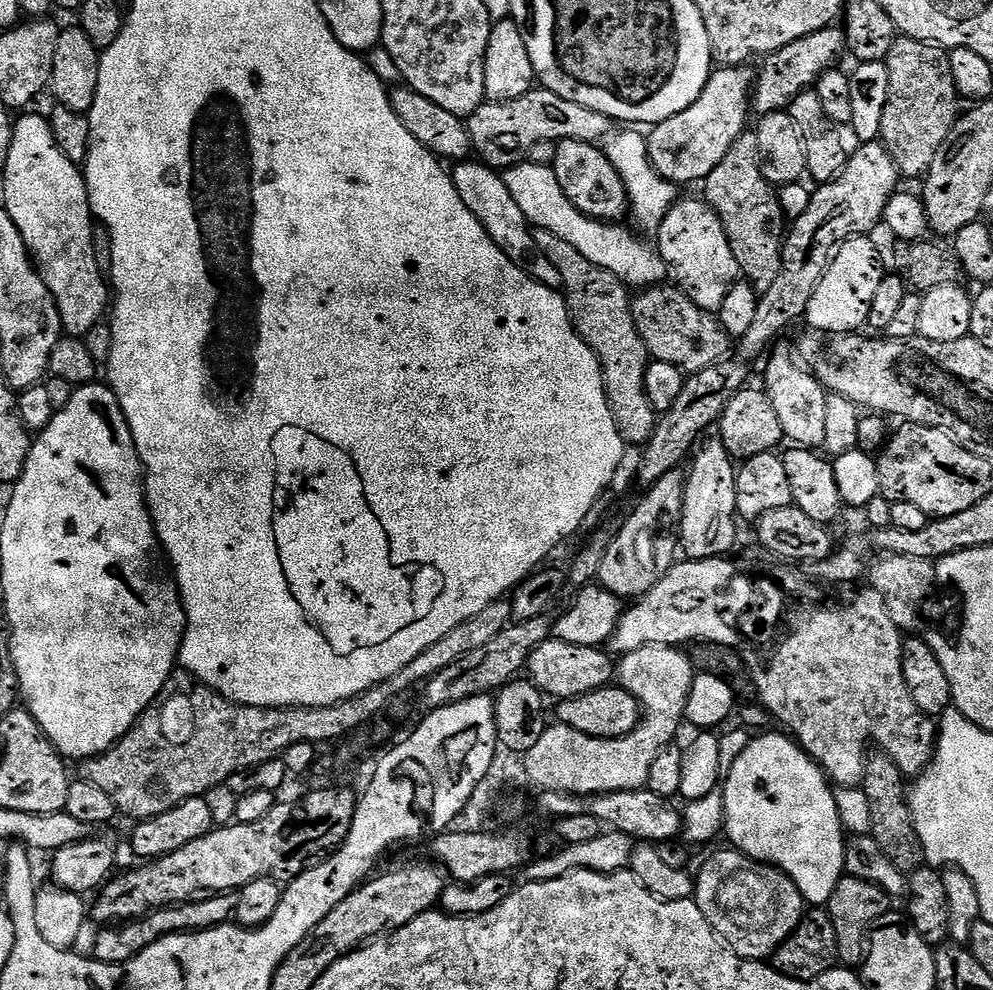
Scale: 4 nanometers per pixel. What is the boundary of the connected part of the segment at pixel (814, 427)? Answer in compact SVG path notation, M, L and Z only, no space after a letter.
M777 343L771 349L767 357L768 369L764 372L762 384L770 401L774 402L774 410L777 411L785 437L797 447L816 450L823 447L826 438L826 404L829 393L817 382L811 371L801 363L794 348L794 353L792 353L791 346L784 343Z

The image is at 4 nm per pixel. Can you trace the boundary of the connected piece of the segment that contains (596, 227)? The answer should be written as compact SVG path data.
M519 167L507 169L503 173L503 180L533 229L550 230L550 234L563 238L574 246L574 250L578 250L578 254L582 254L582 258L590 258L594 266L610 270L610 274L617 276L629 289L655 288L667 279L668 267L653 245L651 248L646 241L639 240L630 229L620 228L624 226L619 223L591 220L582 214L572 205L570 198L562 194L562 186L558 186L556 176L520 176L520 171Z

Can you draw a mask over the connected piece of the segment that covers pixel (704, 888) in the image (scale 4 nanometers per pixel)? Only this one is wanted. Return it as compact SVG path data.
M735 850L716 852L694 876L694 899L697 906L706 914L710 926L727 942L729 946L745 960L767 961L773 952L794 934L798 922L806 911L803 894L794 886L794 882L785 872L777 868L757 864L749 856Z

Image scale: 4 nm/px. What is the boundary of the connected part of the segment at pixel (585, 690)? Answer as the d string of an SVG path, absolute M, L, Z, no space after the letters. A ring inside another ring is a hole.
M555 638L542 642L534 654L530 654L526 665L526 676L535 684L545 697L559 702L569 700L582 694L590 694L590 690L607 688L614 680L614 660L603 647L574 646L570 642L562 642Z

